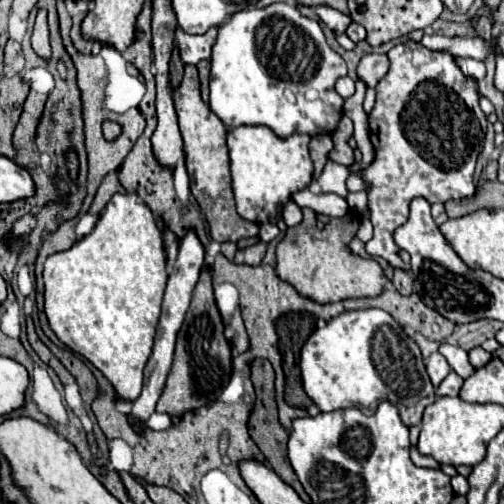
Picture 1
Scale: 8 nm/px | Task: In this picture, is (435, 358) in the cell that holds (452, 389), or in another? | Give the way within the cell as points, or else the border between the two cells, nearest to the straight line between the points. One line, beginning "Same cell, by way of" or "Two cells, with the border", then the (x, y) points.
Two cells, with the border (434, 387), (439, 386), (439, 384), (445, 379), (445, 376), (447, 376), (447, 374), (449, 374), (449, 372), (452, 371)

